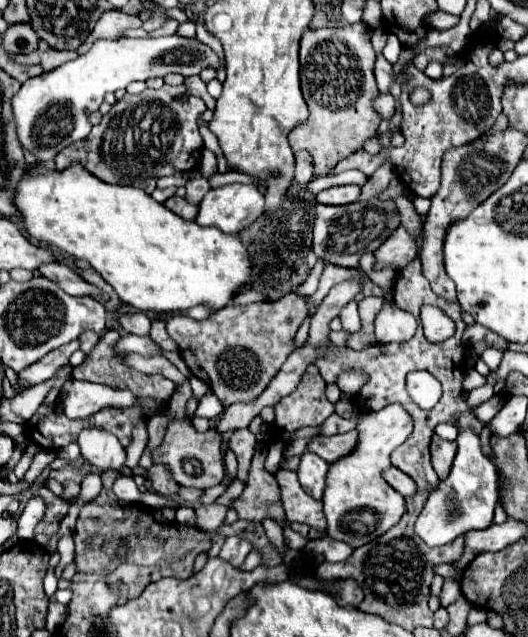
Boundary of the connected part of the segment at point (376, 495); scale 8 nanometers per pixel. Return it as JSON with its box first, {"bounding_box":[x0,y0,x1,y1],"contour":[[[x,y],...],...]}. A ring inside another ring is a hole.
{"bounding_box":[324,404,412,548],"contour":[[[388,404],[386,408],[378,412],[370,412],[360,418],[358,422],[358,448],[346,458],[338,460],[338,464],[330,466],[330,472],[326,476],[326,490],[324,490],[324,514],[328,520],[328,534],[336,540],[346,542],[352,548],[358,548],[362,544],[368,544],[370,540],[386,534],[392,526],[396,526],[406,512],[404,496],[394,492],[384,480],[382,470],[390,466],[390,452],[398,448],[410,434],[412,434],[412,418],[404,410],[402,404]],[[360,508],[370,508],[376,514],[380,514],[378,520],[374,520],[372,528],[366,528],[366,524],[344,524],[344,514]]]}

